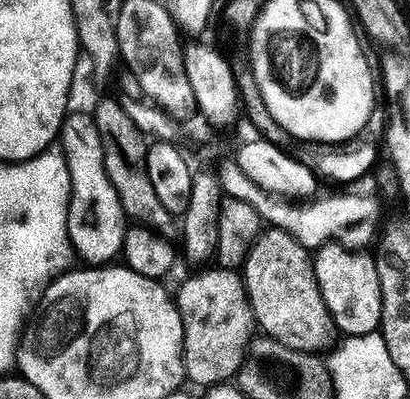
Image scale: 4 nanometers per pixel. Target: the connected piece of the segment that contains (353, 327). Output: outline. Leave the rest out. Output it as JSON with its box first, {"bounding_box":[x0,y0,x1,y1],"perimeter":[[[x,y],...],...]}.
{"bounding_box":[313,243,382,337],"perimeter":[[[329,243],[322,245],[313,254],[314,277],[322,292],[324,303],[334,317],[334,324],[338,326],[339,334],[346,337],[363,337],[365,333],[373,333],[382,324],[382,292],[378,278],[378,266],[375,258],[366,251],[351,251],[345,245]]]}

